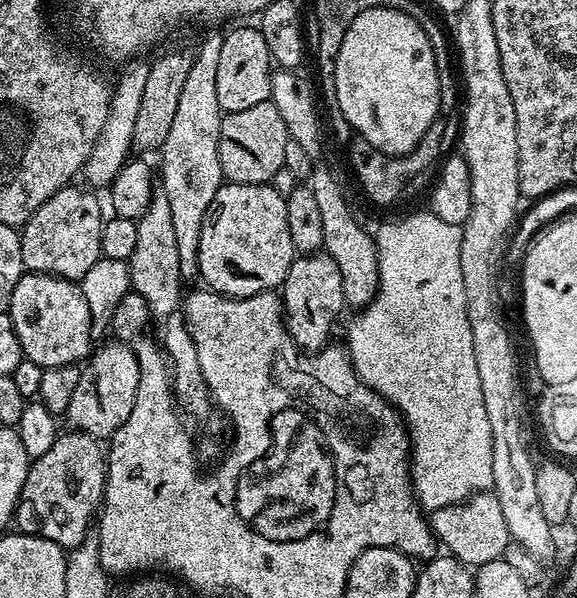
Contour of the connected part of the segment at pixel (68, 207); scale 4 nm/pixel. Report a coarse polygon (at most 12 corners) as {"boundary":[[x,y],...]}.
{"boundary":[[59,188],[22,225],[28,272],[79,281],[102,259],[100,200]]}

